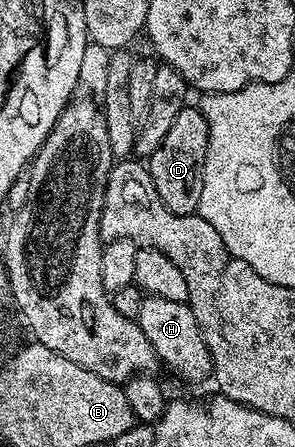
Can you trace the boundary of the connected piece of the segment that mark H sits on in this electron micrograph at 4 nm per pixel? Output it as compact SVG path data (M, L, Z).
M147 295L139 310L137 320L141 333L153 345L156 360L163 363L179 379L187 383L203 383L212 378L211 354L205 345L205 337L193 317L193 309L187 303L165 301L165 297Z

